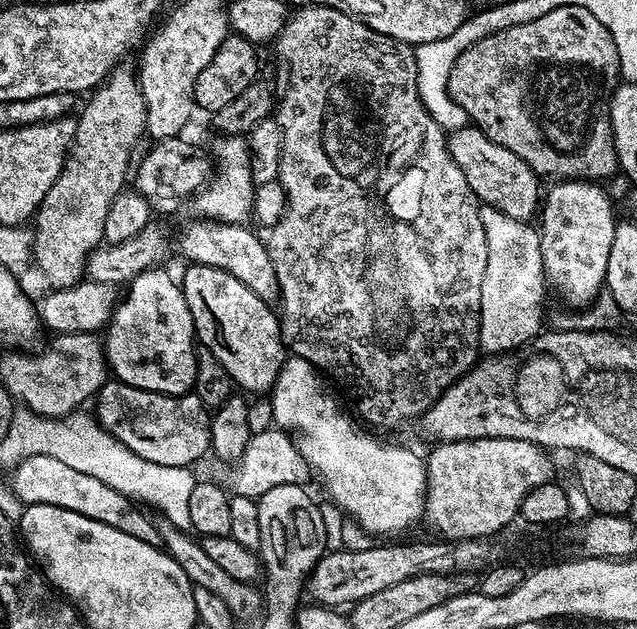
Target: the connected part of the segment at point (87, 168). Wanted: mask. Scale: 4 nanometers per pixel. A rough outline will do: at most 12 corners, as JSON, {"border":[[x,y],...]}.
{"border":[[134,64],[76,116],[69,157],[35,216],[50,288],[86,278],[107,209],[147,135]]}

